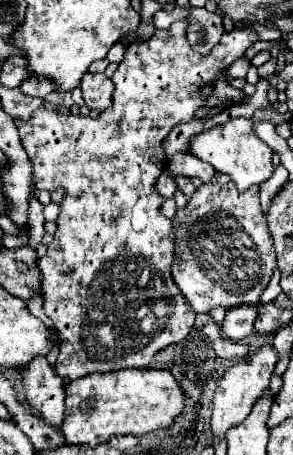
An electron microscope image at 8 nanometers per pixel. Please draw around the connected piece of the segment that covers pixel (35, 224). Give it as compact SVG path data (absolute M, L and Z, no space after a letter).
M30 195L30 233L28 233L28 247L30 249L38 249L42 235L44 235L44 215L42 215L44 205Z

